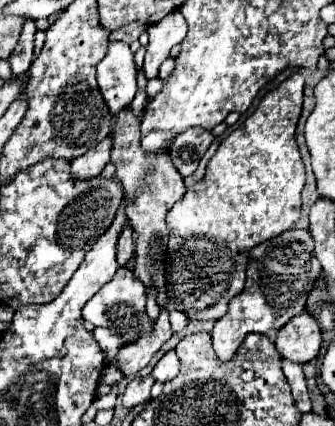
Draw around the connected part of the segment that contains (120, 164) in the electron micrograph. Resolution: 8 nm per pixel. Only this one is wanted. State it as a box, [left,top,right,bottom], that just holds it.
[112,109,186,309]

